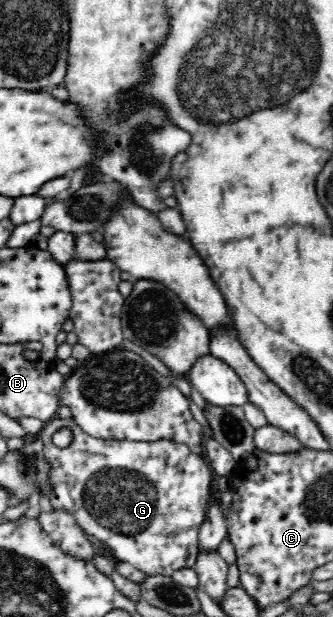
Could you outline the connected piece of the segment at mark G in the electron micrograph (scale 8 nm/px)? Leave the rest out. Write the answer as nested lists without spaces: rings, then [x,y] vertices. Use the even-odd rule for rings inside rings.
[[[55,417],[45,423],[40,435],[43,455],[50,469],[50,504],[56,510],[70,514],[90,538],[100,540],[112,560],[128,562],[150,576],[170,576],[181,568],[195,568],[199,554],[199,530],[206,522],[206,512],[212,498],[212,469],[208,467],[205,455],[198,455],[190,447],[173,440],[134,442],[96,438],[86,434],[72,417]],[[62,428],[69,428],[73,434],[72,442],[65,448],[59,448],[52,441],[54,432]]]

